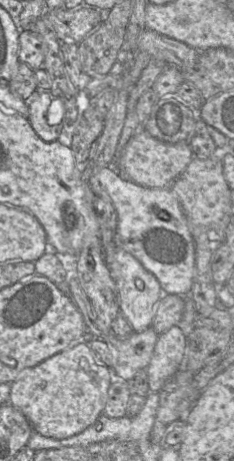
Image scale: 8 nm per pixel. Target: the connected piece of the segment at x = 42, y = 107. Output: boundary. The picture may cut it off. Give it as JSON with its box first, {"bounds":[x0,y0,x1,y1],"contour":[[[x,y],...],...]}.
{"bounds":[24,91,63,142],"contour":[[[34,91],[24,100],[28,105],[28,120],[36,134],[45,142],[57,141],[63,127],[63,121],[57,125],[49,125],[48,110],[54,98],[50,91]]]}

